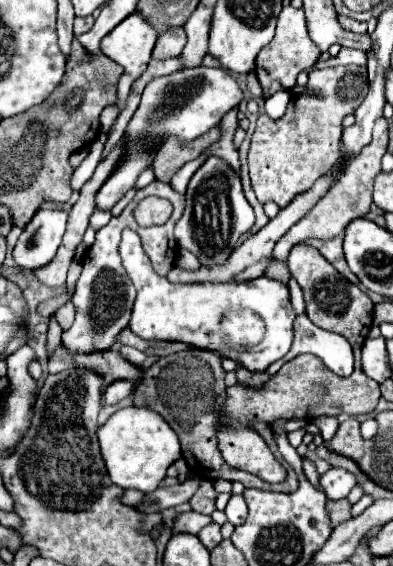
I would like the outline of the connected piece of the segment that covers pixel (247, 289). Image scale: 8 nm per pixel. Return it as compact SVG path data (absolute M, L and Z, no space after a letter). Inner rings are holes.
M124 230L124 234L122 234L122 242L120 242L120 256L122 256L124 268L126 268L126 272L128 272L130 280L132 280L132 284L134 284L134 288L138 290L138 296L136 296L136 302L134 302L134 308L132 308L132 318L130 318L130 330L132 330L136 336L140 336L140 338L144 338L144 340L178 340L178 342L192 344L192 346L196 346L196 348L216 350L216 352L220 352L220 356L224 356L224 358L232 358L232 360L236 360L236 362L244 364L248 370L260 370L260 372L264 372L272 362L280 360L280 358L290 350L290 344L292 344L292 322L294 322L296 314L294 314L294 310L292 310L292 306L290 306L288 286L286 286L286 284L276 282L276 280L270 280L270 278L264 278L264 276L260 276L260 278L256 278L256 280L250 280L250 282L242 282L242 284L172 284L172 282L168 282L166 278L162 278L162 276L158 276L158 274L154 272L150 258L148 258L148 256L144 254L144 250L142 250L142 244L140 244L138 234L136 234L136 232L132 232L132 230ZM228 308L252 308L258 316L256 316L252 310L234 310L234 312L228 312ZM258 342L260 342L260 348L256 348L256 352L236 352L236 350L234 350L234 348L250 350L250 348L252 348L252 346L256 346Z

